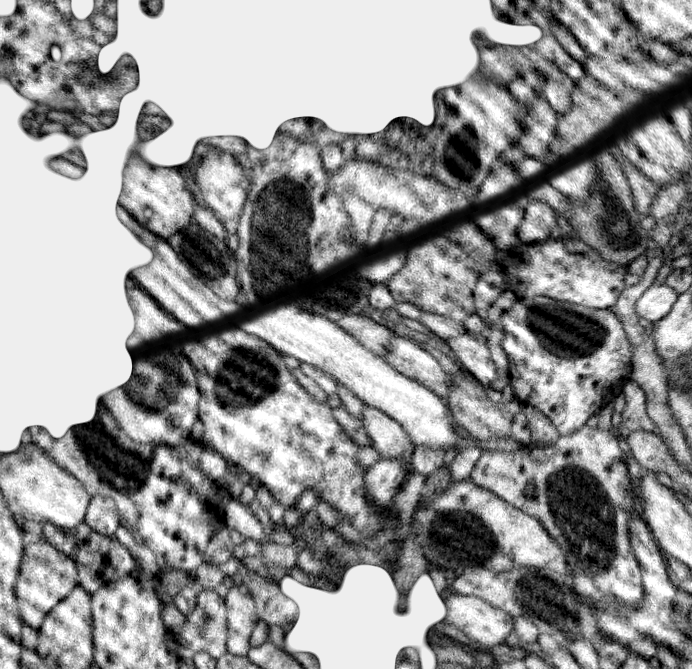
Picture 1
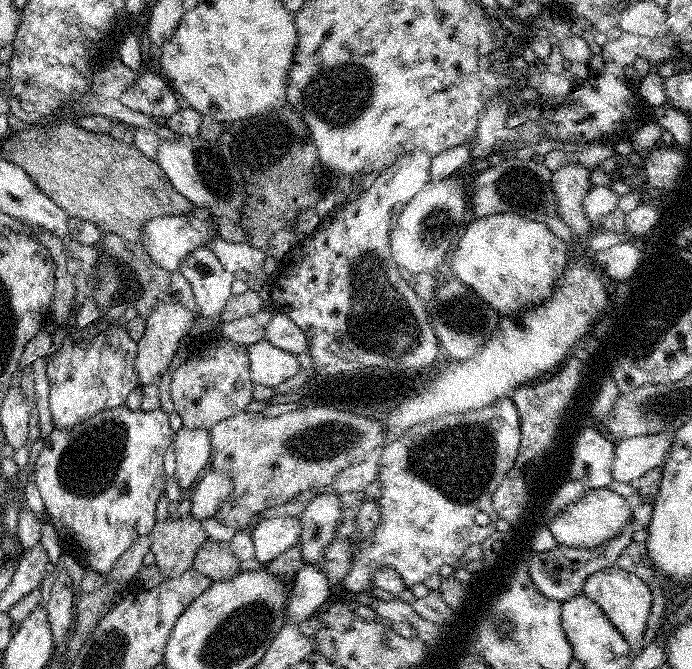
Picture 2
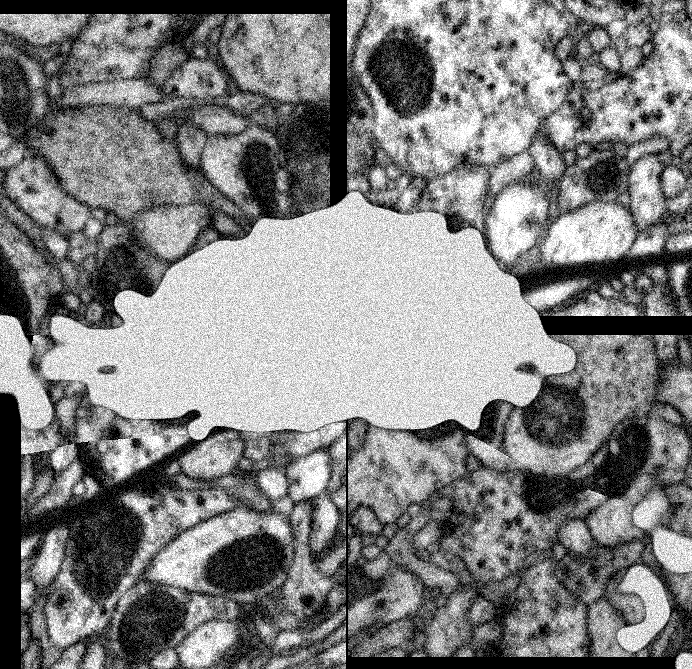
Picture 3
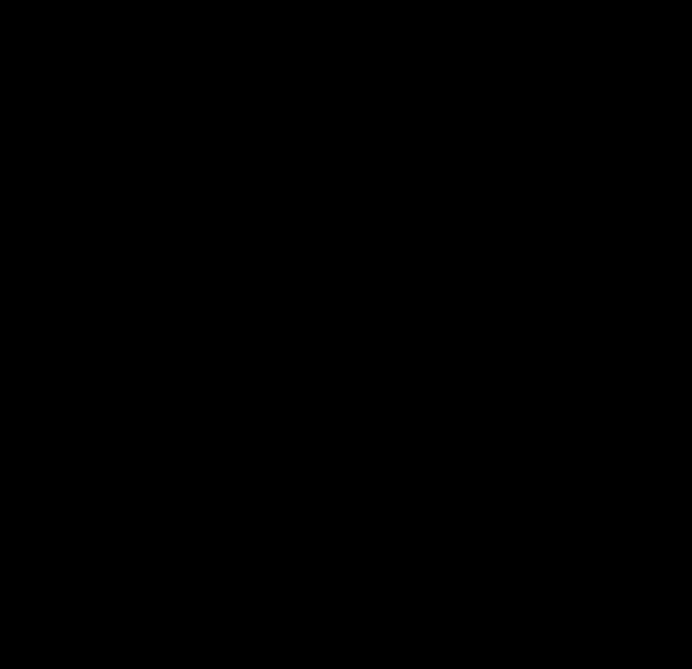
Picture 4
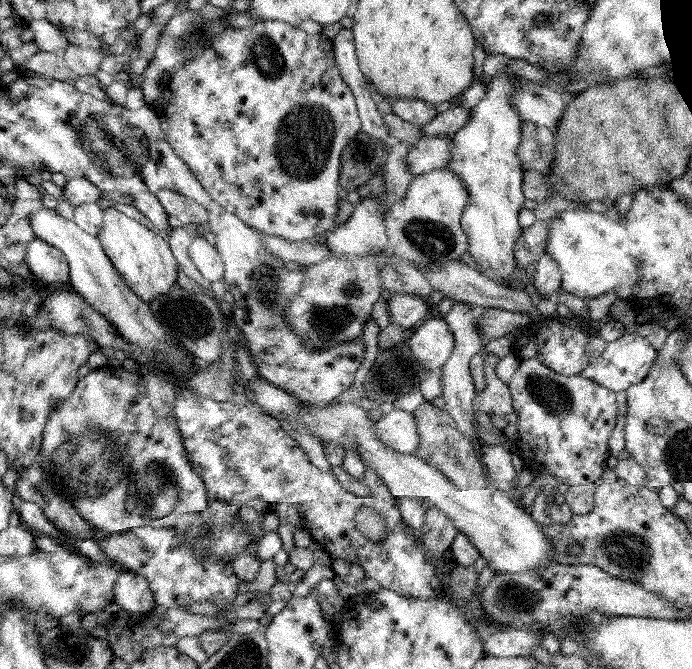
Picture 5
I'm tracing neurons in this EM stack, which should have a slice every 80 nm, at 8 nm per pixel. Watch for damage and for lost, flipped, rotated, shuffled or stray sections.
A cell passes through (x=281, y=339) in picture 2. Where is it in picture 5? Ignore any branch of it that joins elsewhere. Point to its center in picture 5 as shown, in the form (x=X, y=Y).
(x=406, y=310)

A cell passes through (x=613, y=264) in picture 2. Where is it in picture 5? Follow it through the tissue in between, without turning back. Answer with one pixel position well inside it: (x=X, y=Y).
(x=51, y=266)

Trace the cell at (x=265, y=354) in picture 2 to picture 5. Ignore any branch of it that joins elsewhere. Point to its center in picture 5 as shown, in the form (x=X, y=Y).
(x=433, y=346)

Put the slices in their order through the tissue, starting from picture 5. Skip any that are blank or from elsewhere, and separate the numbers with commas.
5, 1, 3, 2

